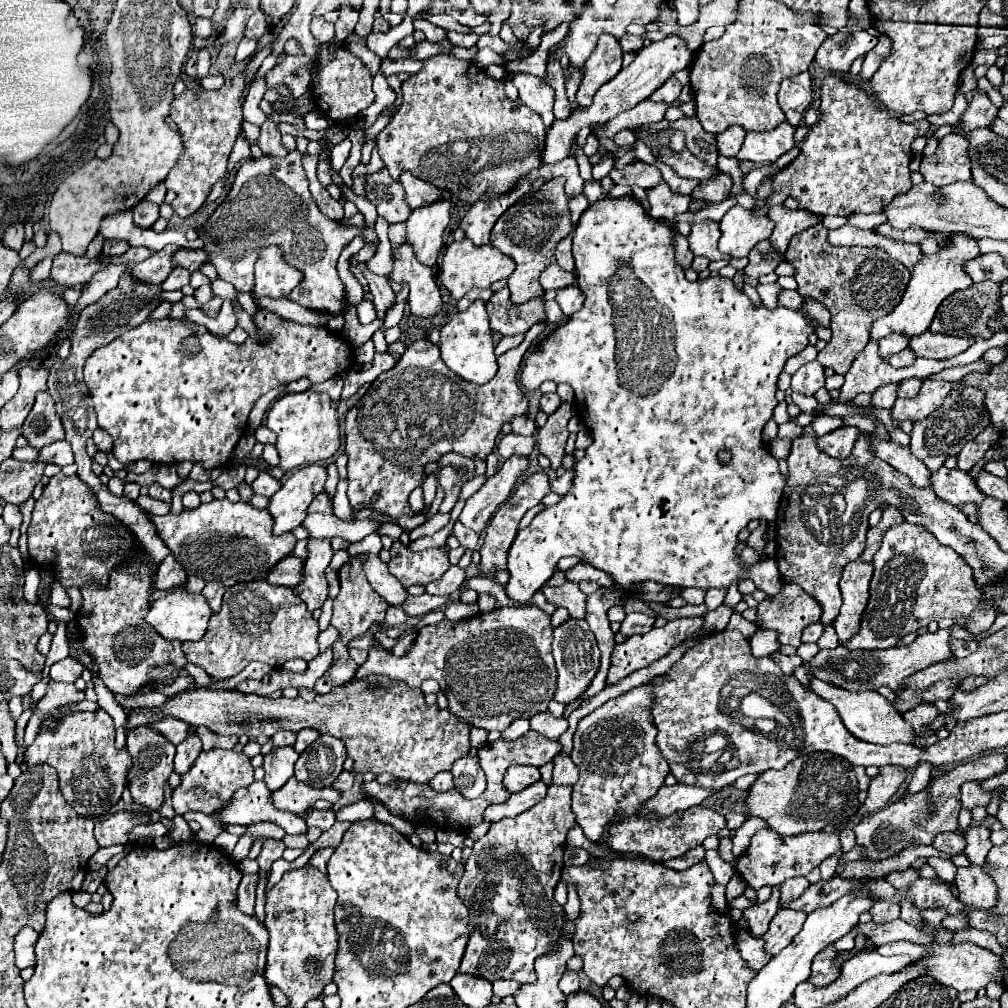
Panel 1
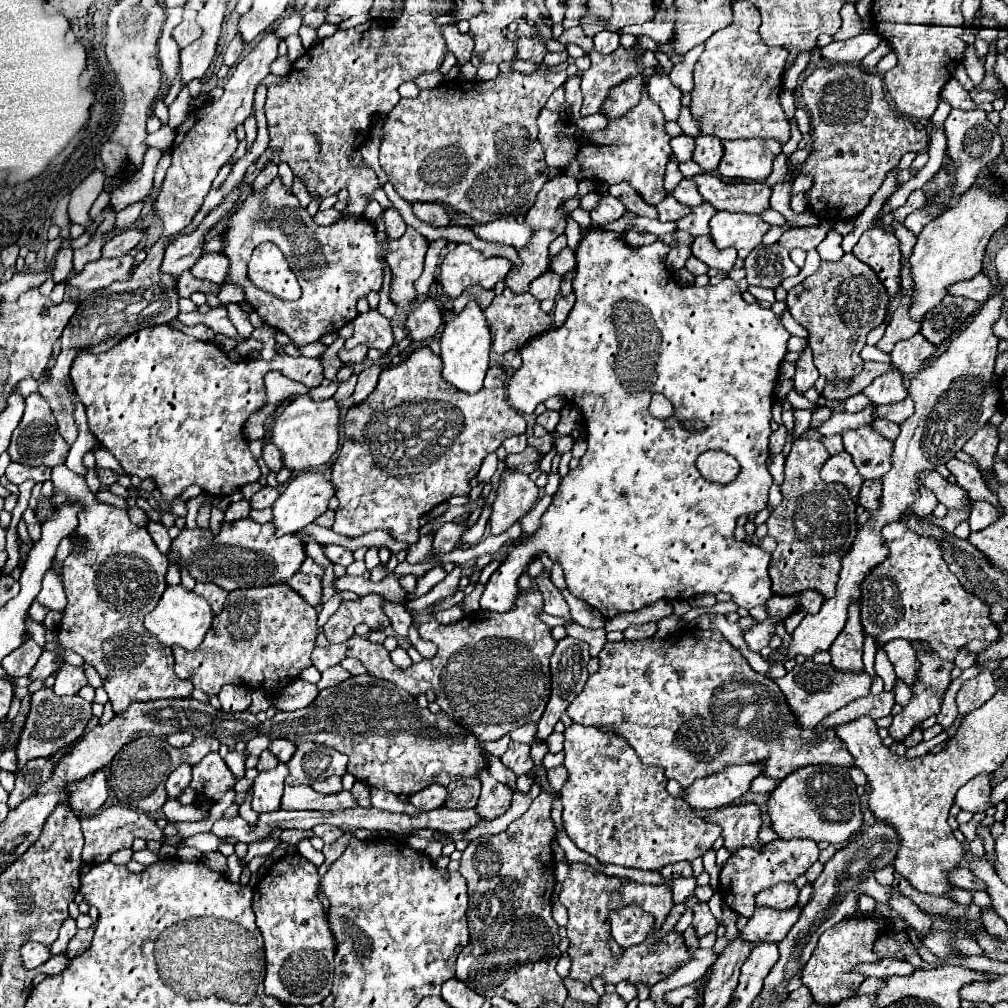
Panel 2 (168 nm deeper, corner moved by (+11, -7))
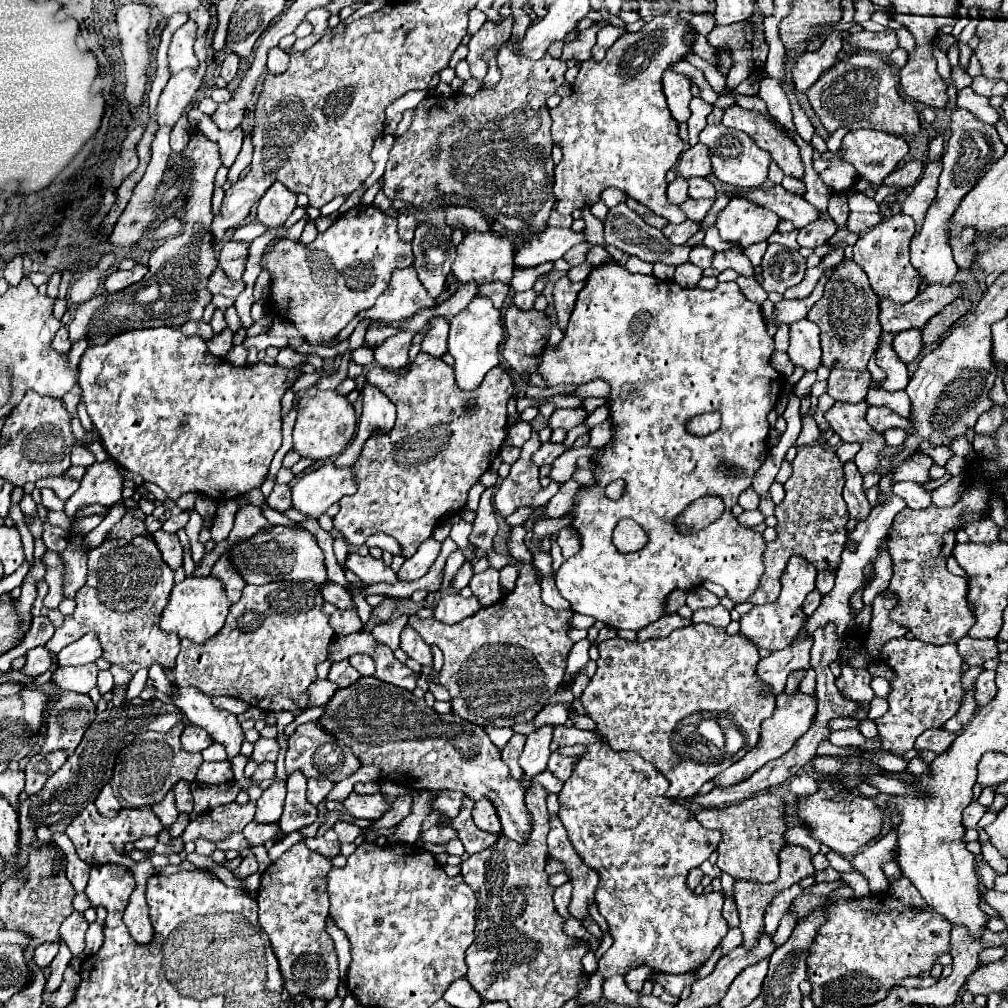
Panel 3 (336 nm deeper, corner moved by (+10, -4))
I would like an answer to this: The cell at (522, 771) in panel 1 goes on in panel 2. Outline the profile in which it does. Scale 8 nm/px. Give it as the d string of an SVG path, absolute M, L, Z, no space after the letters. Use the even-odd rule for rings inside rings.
M480 769L478 775L482 781L482 791L480 791L480 799L476 803L476 811L480 813L480 817L492 821L510 809L514 791L508 785L490 777L490 773L484 769Z

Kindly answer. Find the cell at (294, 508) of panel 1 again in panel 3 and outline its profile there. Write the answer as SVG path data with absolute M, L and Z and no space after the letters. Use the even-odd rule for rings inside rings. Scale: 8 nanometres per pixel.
M329 462L313 472L303 474L293 484L293 508L311 518L317 518L331 504L355 492L357 492L355 472L351 468L337 468L335 464Z

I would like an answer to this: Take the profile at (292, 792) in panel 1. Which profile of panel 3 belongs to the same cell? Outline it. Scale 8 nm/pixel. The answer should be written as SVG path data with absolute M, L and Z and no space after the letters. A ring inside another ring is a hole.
M351 794L343 806L349 810L351 816L355 818L369 818L369 820L379 820L391 804L383 798L383 794Z

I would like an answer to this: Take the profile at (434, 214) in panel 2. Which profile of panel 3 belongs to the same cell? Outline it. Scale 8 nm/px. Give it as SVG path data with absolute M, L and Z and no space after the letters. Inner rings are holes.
M449 206L449 210L445 210L447 214L447 222L451 228L463 228L463 230L479 230L479 232L489 232L491 226L489 222L483 218L483 214L479 214L473 208L467 206Z

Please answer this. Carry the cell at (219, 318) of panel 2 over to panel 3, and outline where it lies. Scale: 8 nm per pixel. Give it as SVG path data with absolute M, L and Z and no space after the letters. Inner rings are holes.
M227 328L227 330L223 330L221 334L215 334L215 336L207 342L207 348L209 348L211 354L215 354L215 356L219 356L219 358L225 358L227 352L231 350L231 340L233 340L233 334L231 334L231 330Z

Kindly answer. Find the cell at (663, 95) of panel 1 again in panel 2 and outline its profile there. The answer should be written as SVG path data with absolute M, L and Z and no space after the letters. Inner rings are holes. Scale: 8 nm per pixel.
M658 73L650 79L648 83L648 95L650 99L662 109L666 119L676 121L680 115L680 89L672 85L672 81L668 79L666 73Z

